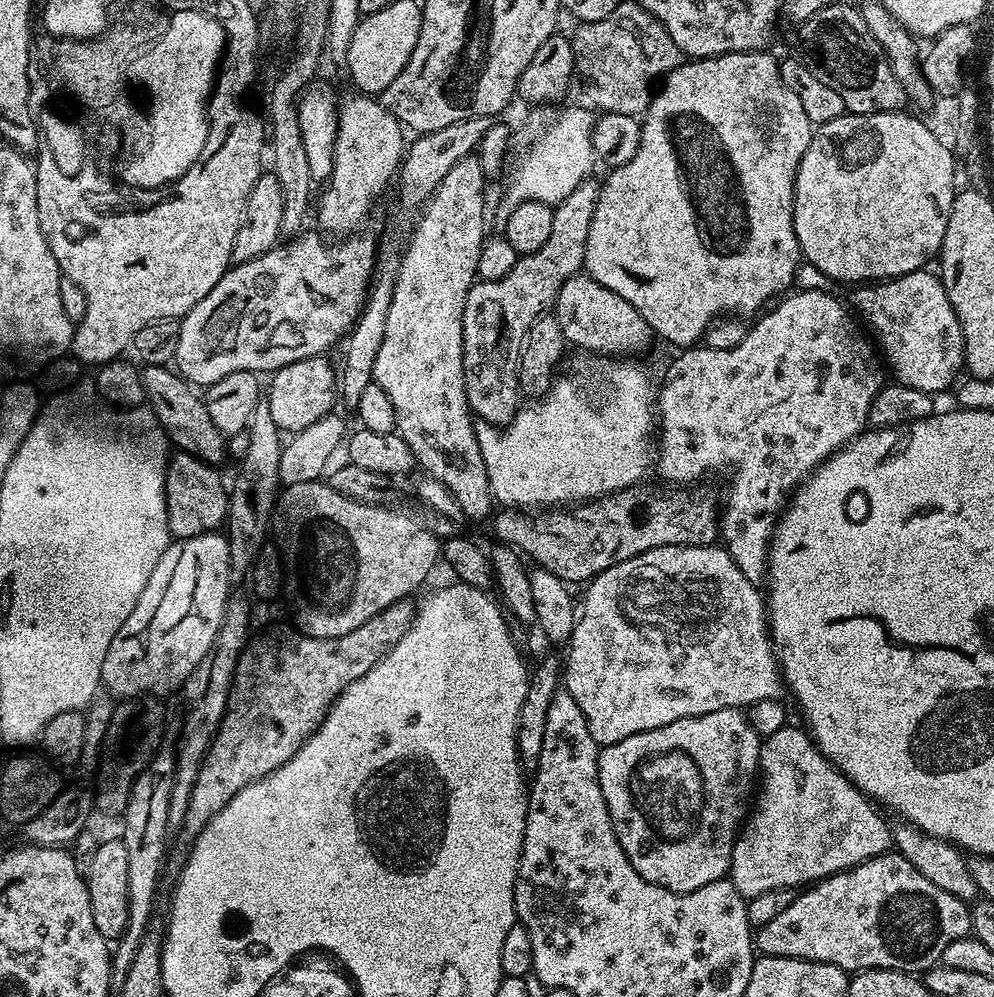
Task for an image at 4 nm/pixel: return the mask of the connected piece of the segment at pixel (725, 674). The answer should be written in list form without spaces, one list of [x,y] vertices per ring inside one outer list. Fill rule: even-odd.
[[[671,544],[670,546],[658,546],[651,548],[645,552],[640,553],[639,556],[618,562],[614,566],[610,566],[610,570],[606,570],[602,574],[598,574],[590,583],[583,589],[584,604],[579,605],[578,619],[576,621],[576,629],[572,631],[572,639],[567,645],[568,660],[566,656],[566,663],[562,668],[562,684],[563,687],[574,698],[574,702],[578,702],[578,710],[582,710],[582,714],[586,718],[586,726],[590,730],[590,734],[595,738],[597,745],[603,746],[606,744],[613,744],[614,742],[622,742],[622,738],[630,738],[630,734],[638,734],[646,730],[654,730],[666,726],[670,722],[678,722],[687,716],[701,716],[702,714],[714,714],[714,710],[726,710],[727,708],[739,708],[747,710],[751,704],[757,704],[763,700],[777,699],[785,691],[786,685],[780,675],[780,665],[776,662],[776,653],[772,650],[772,638],[768,621],[766,619],[766,600],[753,581],[746,578],[746,574],[742,574],[742,570],[738,570],[738,566],[734,562],[734,558],[728,553],[727,548],[717,546],[716,544]]]

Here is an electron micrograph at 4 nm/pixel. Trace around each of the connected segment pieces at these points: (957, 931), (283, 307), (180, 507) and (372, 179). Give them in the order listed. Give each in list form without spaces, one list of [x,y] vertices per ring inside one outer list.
[[[889,850],[883,852],[881,856],[875,856],[873,860],[854,865],[846,872],[835,872],[825,880],[805,887],[803,891],[796,895],[794,902],[790,902],[790,906],[786,906],[786,910],[782,910],[782,914],[778,914],[778,918],[766,922],[766,926],[755,929],[754,948],[757,953],[766,956],[789,956],[799,960],[813,960],[823,964],[833,964],[849,974],[865,972],[868,968],[893,968],[896,972],[923,974],[929,968],[935,968],[940,964],[942,950],[946,950],[946,946],[950,946],[950,942],[958,942],[958,938],[969,935],[971,930],[972,913],[965,901],[955,897],[954,894],[947,893],[946,890],[939,889],[933,882],[930,882],[929,878],[920,874],[898,851]]]
[[[305,231],[303,234],[289,239],[292,241],[289,242],[288,248],[277,246],[258,258],[250,258],[241,264],[233,263],[218,282],[218,286],[214,286],[214,290],[210,290],[210,294],[206,294],[206,298],[202,298],[202,302],[198,302],[198,306],[194,306],[183,316],[180,320],[180,337],[178,338],[178,350],[174,361],[180,375],[185,376],[197,386],[207,386],[218,382],[218,378],[226,378],[226,374],[234,374],[238,370],[246,370],[257,374],[271,374],[278,371],[282,366],[290,366],[290,362],[298,362],[302,358],[310,358],[311,356],[327,353],[329,351],[327,348],[331,344],[336,344],[341,339],[340,344],[352,332],[353,325],[364,309],[369,285],[374,277],[377,241],[373,238],[371,240],[368,236],[358,236],[360,234],[356,234],[351,238],[345,239],[343,241],[345,244],[338,244],[342,242],[324,244],[323,238],[325,239],[325,237],[319,231],[316,231],[317,233],[307,232]]]
[[[177,451],[169,459],[166,474],[166,514],[173,537],[185,540],[203,532],[215,532],[228,518],[229,489],[224,488],[215,467],[191,452]]]
[[[368,94],[355,95],[340,104],[336,153],[330,177],[332,188],[318,196],[320,209],[316,212],[316,220],[325,233],[333,232],[336,238],[351,235],[363,222],[376,199],[387,190],[388,183],[391,180],[393,183],[406,153],[406,132],[396,116],[387,112],[379,99]]]

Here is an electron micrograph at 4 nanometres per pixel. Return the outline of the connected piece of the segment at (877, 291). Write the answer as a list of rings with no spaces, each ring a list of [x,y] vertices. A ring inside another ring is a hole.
[[[921,270],[918,272],[911,272],[910,274],[906,274],[905,276],[895,276],[893,280],[885,280],[883,282],[868,282],[863,286],[856,286],[851,289],[852,292],[852,304],[851,307],[855,309],[857,313],[858,311],[864,315],[863,323],[873,328],[874,331],[877,332],[875,343],[878,345],[880,343],[879,351],[882,353],[884,351],[883,359],[886,361],[888,359],[888,364],[892,367],[892,372],[897,381],[901,384],[905,384],[906,386],[910,386],[914,390],[922,390],[923,392],[927,392],[929,394],[937,394],[936,392],[944,392],[948,387],[951,389],[953,387],[952,379],[956,376],[956,371],[961,371],[964,368],[964,343],[962,342],[962,330],[958,326],[958,318],[954,314],[954,310],[950,306],[950,302],[946,298],[946,290],[944,289],[944,285],[940,282],[939,275],[933,274],[932,276],[928,273],[928,270]]]

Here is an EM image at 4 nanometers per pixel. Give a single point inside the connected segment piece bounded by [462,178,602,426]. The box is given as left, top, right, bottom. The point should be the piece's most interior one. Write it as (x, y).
(499, 313)

